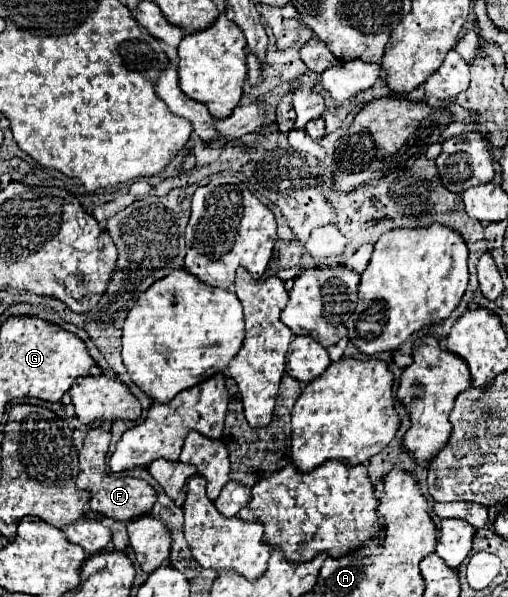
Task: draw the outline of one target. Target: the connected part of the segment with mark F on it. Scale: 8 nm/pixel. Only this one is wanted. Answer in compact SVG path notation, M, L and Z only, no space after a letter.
M101 426L89 428L85 440L83 440L83 448L79 454L79 476L77 476L77 486L85 488L91 492L91 510L115 518L115 520L133 520L137 516L149 514L155 500L157 500L157 492L155 488L141 478L131 478L131 476L119 476L119 474L111 474L111 470L107 468L107 450L109 450L109 440L111 440L111 432L103 430Z

